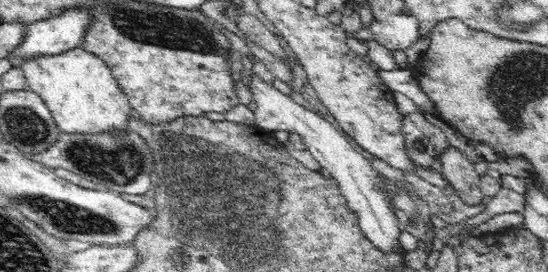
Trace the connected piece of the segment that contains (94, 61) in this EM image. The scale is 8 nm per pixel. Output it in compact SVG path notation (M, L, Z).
M77 46L53 55L35 55L26 58L19 63L19 67L25 72L24 77L29 82L29 88L38 98L41 98L45 106L49 107L49 114L53 115L53 122L57 123L57 129L70 135L94 135L127 129L130 121L130 106L126 102L125 93L117 86L117 79L113 78L109 67L97 58L97 55Z

